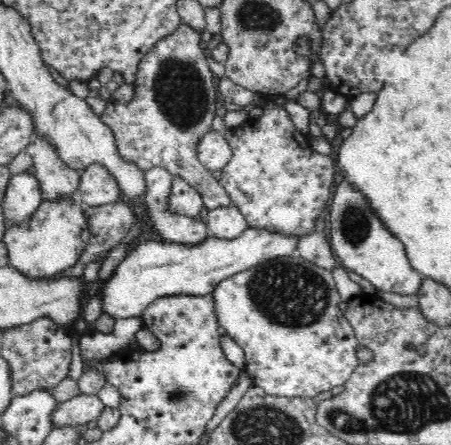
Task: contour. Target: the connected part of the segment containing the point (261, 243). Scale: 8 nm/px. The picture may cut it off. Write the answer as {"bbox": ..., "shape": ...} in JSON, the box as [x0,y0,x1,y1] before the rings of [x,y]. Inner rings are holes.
{"bbox":[104,227,300,320],"shape":[[[248,227],[240,236],[231,237],[230,240],[211,235],[197,243],[178,241],[178,244],[172,244],[172,241],[135,240],[108,276],[112,277],[112,280],[104,290],[104,312],[115,320],[142,317],[143,310],[159,298],[211,294],[214,286],[232,273],[251,268],[252,265],[268,261],[271,257],[296,255],[300,237]]]}

